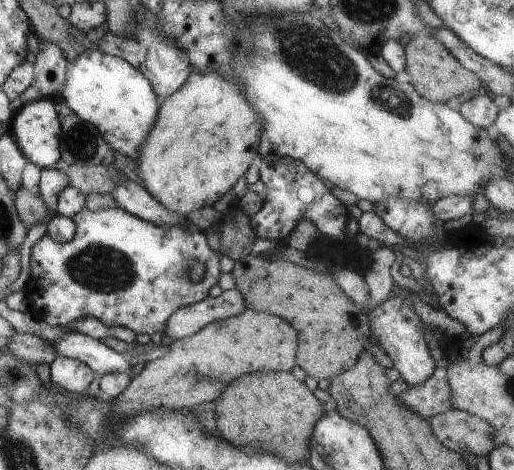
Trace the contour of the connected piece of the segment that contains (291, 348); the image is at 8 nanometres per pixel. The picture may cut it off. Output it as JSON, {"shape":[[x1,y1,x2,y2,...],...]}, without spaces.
{"shape":[[247,308,241,315,237,315,237,317,230,317,229,319,225,319,225,321,214,321,209,325,206,325,198,331,191,335,191,337,184,337,183,339,173,340,169,347,169,352,165,354,165,356,161,358,157,358,153,361,147,362,143,371,137,375,137,377,132,377,127,389,119,397,115,397,115,399,111,399,113,401,113,409,109,409,111,413,115,413,115,415,111,415,111,419,113,421,119,421,119,417,121,415,139,415,139,413,143,413,143,411,147,411,149,408,158,408,164,407,165,409,171,408,174,410,185,409,185,407,193,408,195,405,199,405,199,403,211,402,219,399,221,397,221,391,231,383,231,381,235,381,237,377,243,377,243,375,255,373,258,370,262,372,277,372,277,371,287,371,291,372,293,367,296,364,296,353,298,350,298,335,296,329,285,321,281,316,271,315,265,312,253,311]]}

